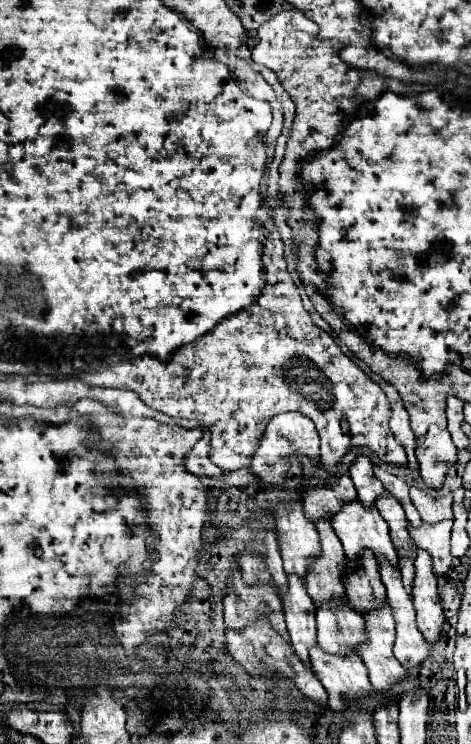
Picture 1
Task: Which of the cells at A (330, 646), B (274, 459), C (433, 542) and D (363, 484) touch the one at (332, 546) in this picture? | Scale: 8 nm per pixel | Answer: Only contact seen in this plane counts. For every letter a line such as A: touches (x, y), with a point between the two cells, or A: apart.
A: touches (330, 599)
B: apart
C: apart
D: apart

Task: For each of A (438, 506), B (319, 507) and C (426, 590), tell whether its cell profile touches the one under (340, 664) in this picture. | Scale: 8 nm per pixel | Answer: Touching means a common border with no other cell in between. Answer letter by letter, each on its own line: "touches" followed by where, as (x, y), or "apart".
A: apart
B: apart
C: apart

